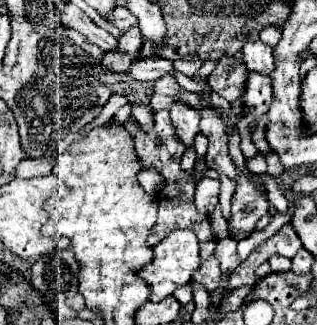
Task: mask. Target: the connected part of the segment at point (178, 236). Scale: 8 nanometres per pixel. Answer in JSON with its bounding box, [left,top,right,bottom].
[138,230,200,302]

